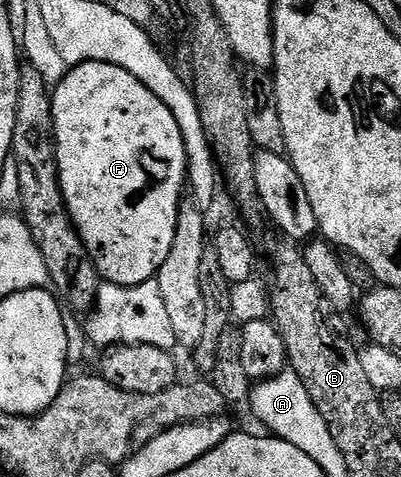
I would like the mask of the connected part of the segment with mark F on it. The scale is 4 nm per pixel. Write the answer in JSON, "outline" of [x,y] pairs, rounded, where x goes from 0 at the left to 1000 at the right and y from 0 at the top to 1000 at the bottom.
{"outline":[[[267,132],[180,138],[132,184],[127,218],[147,386],[177,465],[249,579],[304,602],[389,583],[421,522],[431,522],[446,430],[459,423],[469,382],[461,296],[439,247],[329,153]]]}

